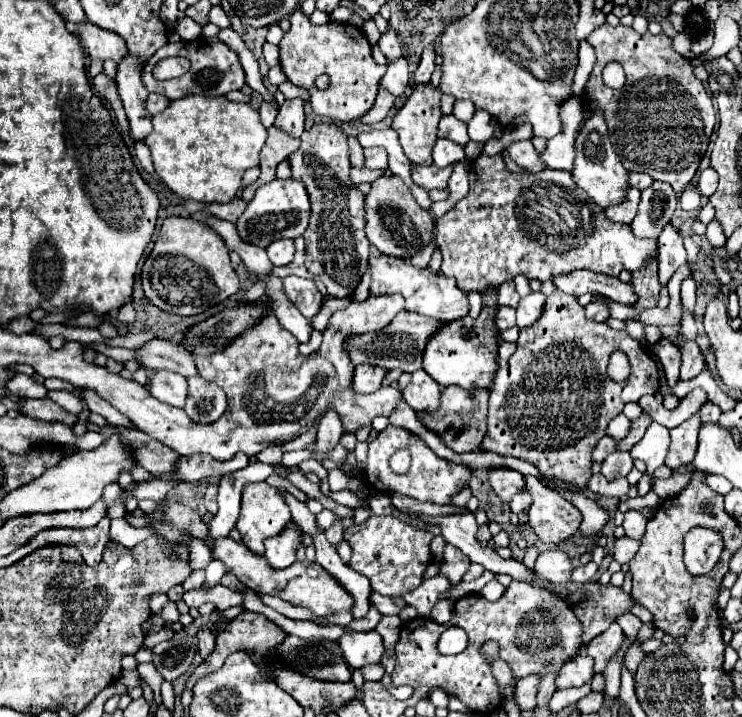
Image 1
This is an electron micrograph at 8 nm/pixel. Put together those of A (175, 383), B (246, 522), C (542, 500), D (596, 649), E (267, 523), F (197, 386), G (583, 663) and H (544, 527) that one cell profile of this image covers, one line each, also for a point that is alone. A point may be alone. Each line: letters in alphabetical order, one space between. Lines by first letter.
A
B E
C H
D
F
G

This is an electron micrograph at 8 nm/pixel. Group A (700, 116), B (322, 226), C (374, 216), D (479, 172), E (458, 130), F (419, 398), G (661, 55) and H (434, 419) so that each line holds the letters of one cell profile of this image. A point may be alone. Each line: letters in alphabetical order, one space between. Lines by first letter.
A G
B
C
D
E
F
H

